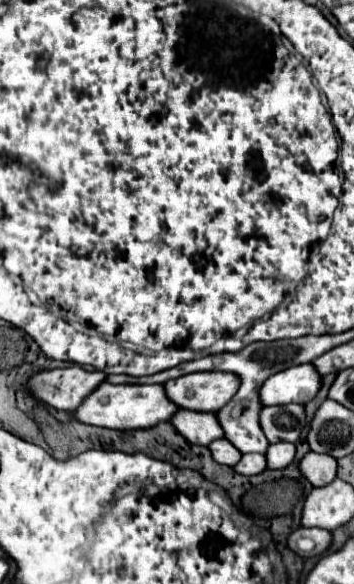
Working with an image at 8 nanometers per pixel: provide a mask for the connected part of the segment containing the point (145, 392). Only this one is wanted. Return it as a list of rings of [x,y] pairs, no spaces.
[[[103,383],[99,385],[81,405],[75,409],[75,417],[81,423],[97,425],[97,427],[109,427],[109,429],[147,429],[157,423],[169,421],[173,413],[177,413],[177,405],[173,405],[165,397],[165,387],[161,383],[155,385],[113,385]]]

